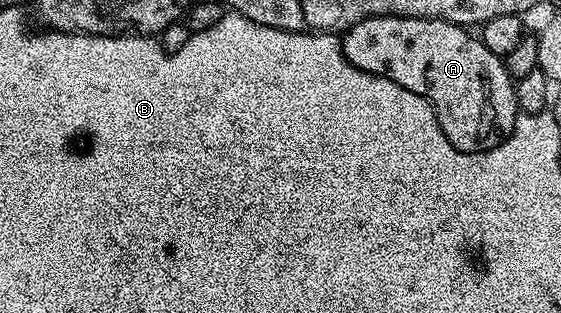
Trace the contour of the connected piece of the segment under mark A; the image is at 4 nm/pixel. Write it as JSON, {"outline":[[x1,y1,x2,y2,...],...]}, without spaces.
{"outline":[[371,17,362,19,342,37,344,57,355,69,363,73,373,73,385,77,414,95,427,97,431,103,441,131,458,151,463,153,485,153,487,149,498,147,512,134,518,116,516,86,514,78,508,74,503,60,491,53,480,42,479,36,472,37,467,28,451,25,445,21,430,19,410,19,409,17]]}

